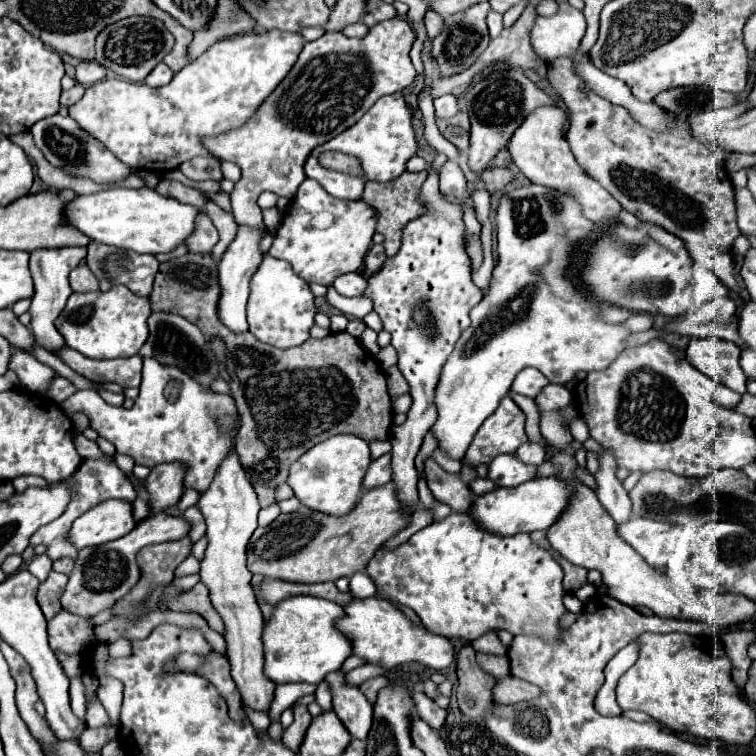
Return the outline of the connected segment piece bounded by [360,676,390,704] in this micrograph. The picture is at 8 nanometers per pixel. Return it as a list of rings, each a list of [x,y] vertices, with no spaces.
[[[378,676],[378,678],[370,678],[370,680],[366,680],[366,682],[360,686],[360,690],[366,694],[368,702],[374,704],[378,692],[380,692],[382,688],[386,688],[386,686],[390,686],[390,680],[388,680],[386,676]]]

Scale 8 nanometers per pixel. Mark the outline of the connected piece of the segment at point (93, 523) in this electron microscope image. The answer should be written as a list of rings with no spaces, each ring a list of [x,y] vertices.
[[[106,500],[82,516],[78,516],[68,532],[68,540],[76,550],[86,546],[100,546],[122,538],[136,526],[132,518],[132,504],[124,500]]]

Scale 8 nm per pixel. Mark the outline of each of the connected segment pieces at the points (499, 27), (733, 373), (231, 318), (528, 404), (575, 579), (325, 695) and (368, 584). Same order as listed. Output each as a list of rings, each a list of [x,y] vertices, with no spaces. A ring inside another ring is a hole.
[[[490,12],[488,14],[488,30],[490,30],[490,36],[492,38],[498,38],[500,36],[500,32],[504,30],[502,14],[498,14],[498,12]]]
[[[692,338],[685,352],[686,360],[710,376],[714,384],[724,382],[738,394],[746,392],[746,376],[740,368],[740,348],[720,338]]]
[[[240,226],[234,242],[228,246],[228,250],[224,252],[224,256],[220,258],[220,264],[218,264],[218,276],[220,276],[220,286],[222,286],[218,316],[234,332],[248,330],[246,300],[250,294],[250,276],[254,276],[254,272],[258,270],[258,266],[264,258],[262,250],[260,250],[260,240],[264,236],[266,236],[266,228],[242,228]]]
[[[510,392],[510,398],[516,400],[516,404],[524,410],[526,414],[526,434],[530,438],[530,442],[544,442],[542,434],[540,434],[540,412],[538,412],[538,406],[534,400],[526,398],[526,396],[518,396],[514,392]]]
[[[558,556],[558,558],[554,558],[554,560],[558,560],[558,564],[560,564],[562,570],[564,570],[564,580],[562,580],[562,584],[564,584],[566,592],[572,594],[572,590],[578,590],[578,586],[586,584],[586,568],[578,568],[578,566],[574,566],[572,562],[568,562],[568,560],[562,558],[562,556]]]
[[[318,684],[318,688],[316,688],[316,702],[322,706],[322,710],[330,710],[332,708],[330,688],[326,684]]]
[[[356,572],[356,574],[350,578],[350,592],[354,594],[354,598],[368,598],[368,596],[374,596],[374,594],[376,594],[376,586],[374,586],[374,582],[370,580],[368,574]]]

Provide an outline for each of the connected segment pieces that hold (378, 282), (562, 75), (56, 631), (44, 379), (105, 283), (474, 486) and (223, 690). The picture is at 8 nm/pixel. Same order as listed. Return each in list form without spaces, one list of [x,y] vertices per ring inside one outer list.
[[[432,168],[428,170],[428,178],[422,186],[422,202],[428,206],[428,212],[404,228],[400,252],[384,262],[382,270],[368,280],[368,288],[364,292],[364,296],[374,300],[374,312],[382,318],[384,330],[392,334],[392,346],[398,352],[398,368],[410,384],[412,406],[408,410],[408,420],[402,426],[392,426],[390,442],[392,480],[398,486],[398,500],[408,504],[412,512],[418,506],[418,472],[414,468],[414,458],[424,434],[434,426],[434,420],[438,420],[434,404],[438,376],[442,374],[456,340],[470,326],[468,312],[484,296],[472,282],[470,258],[466,256],[464,244],[462,208],[442,200],[438,190],[438,172]]]
[[[574,58],[554,60],[548,66],[548,80],[570,110],[566,138],[580,168],[598,180],[624,210],[642,222],[656,224],[678,236],[694,262],[714,270],[716,276],[738,294],[730,248],[734,238],[740,236],[740,230],[736,224],[734,186],[730,184],[728,172],[724,172],[720,154],[694,140],[686,128],[676,126],[670,134],[660,134],[634,122],[626,108],[596,96],[588,84],[576,76]]]
[[[64,608],[56,618],[48,622],[48,638],[54,650],[62,650],[66,654],[78,654],[84,646],[90,644],[92,624],[82,616],[72,616]]]
[[[16,350],[12,354],[10,370],[14,370],[18,374],[22,388],[26,388],[30,392],[38,392],[38,394],[46,394],[50,380],[54,380],[54,376],[56,376],[56,372],[50,366],[40,364],[32,354],[22,352],[22,350]]]
[[[98,242],[88,244],[86,262],[90,270],[96,274],[96,278],[100,280],[100,290],[110,290],[112,286],[126,286],[136,296],[144,296],[144,298],[150,296],[154,276],[158,272],[158,260],[152,254],[138,254],[138,252],[130,252],[130,250],[122,250],[114,246],[98,244]]]
[[[478,478],[478,480],[472,480],[472,482],[470,482],[470,490],[472,490],[476,496],[486,494],[486,492],[490,492],[490,490],[494,490],[494,488],[496,488],[496,484],[494,484],[490,478]]]
[[[212,652],[210,656],[192,656],[192,654],[180,654],[176,658],[178,662],[178,670],[190,670],[190,672],[198,672],[200,676],[208,678],[218,692],[226,698],[228,708],[230,708],[230,716],[234,720],[244,720],[244,710],[242,710],[242,698],[240,692],[230,676],[230,664],[224,656]]]

